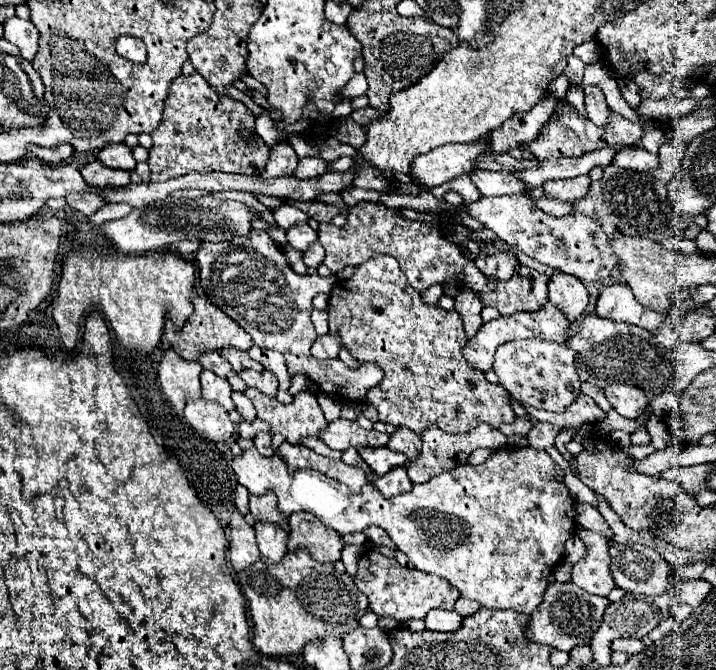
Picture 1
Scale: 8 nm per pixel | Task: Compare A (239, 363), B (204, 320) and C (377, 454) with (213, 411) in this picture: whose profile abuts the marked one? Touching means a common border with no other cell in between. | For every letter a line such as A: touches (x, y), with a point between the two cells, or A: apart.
A: apart
B: apart
C: apart

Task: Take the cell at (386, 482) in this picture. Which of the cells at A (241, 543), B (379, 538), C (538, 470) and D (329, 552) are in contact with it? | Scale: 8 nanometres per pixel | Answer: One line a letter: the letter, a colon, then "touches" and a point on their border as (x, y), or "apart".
A: apart
B: apart
C: touches (392, 495)
D: apart

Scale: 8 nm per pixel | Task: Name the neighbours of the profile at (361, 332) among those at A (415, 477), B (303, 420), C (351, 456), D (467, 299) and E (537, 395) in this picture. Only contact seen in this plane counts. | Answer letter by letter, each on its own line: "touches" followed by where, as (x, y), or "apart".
A: touches (461, 432)
B: apart
C: apart
D: touches (462, 322)
E: touches (506, 391)

